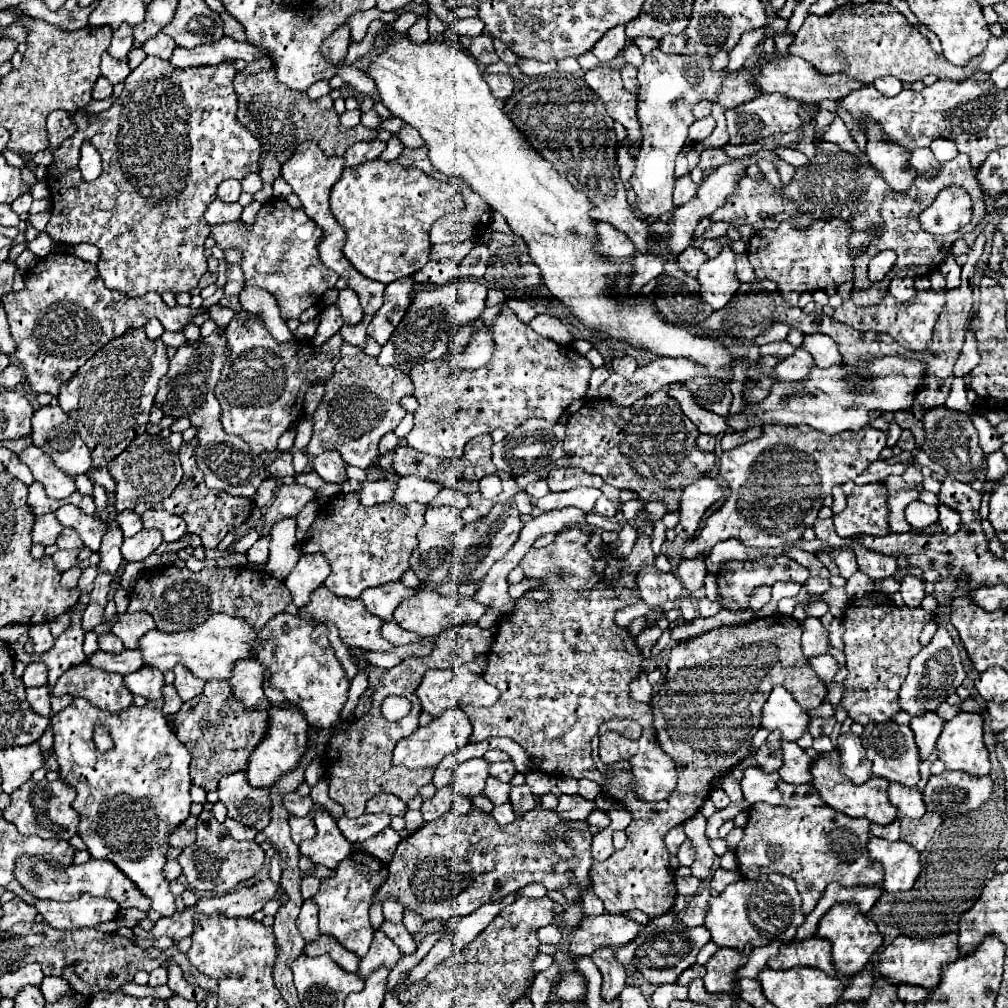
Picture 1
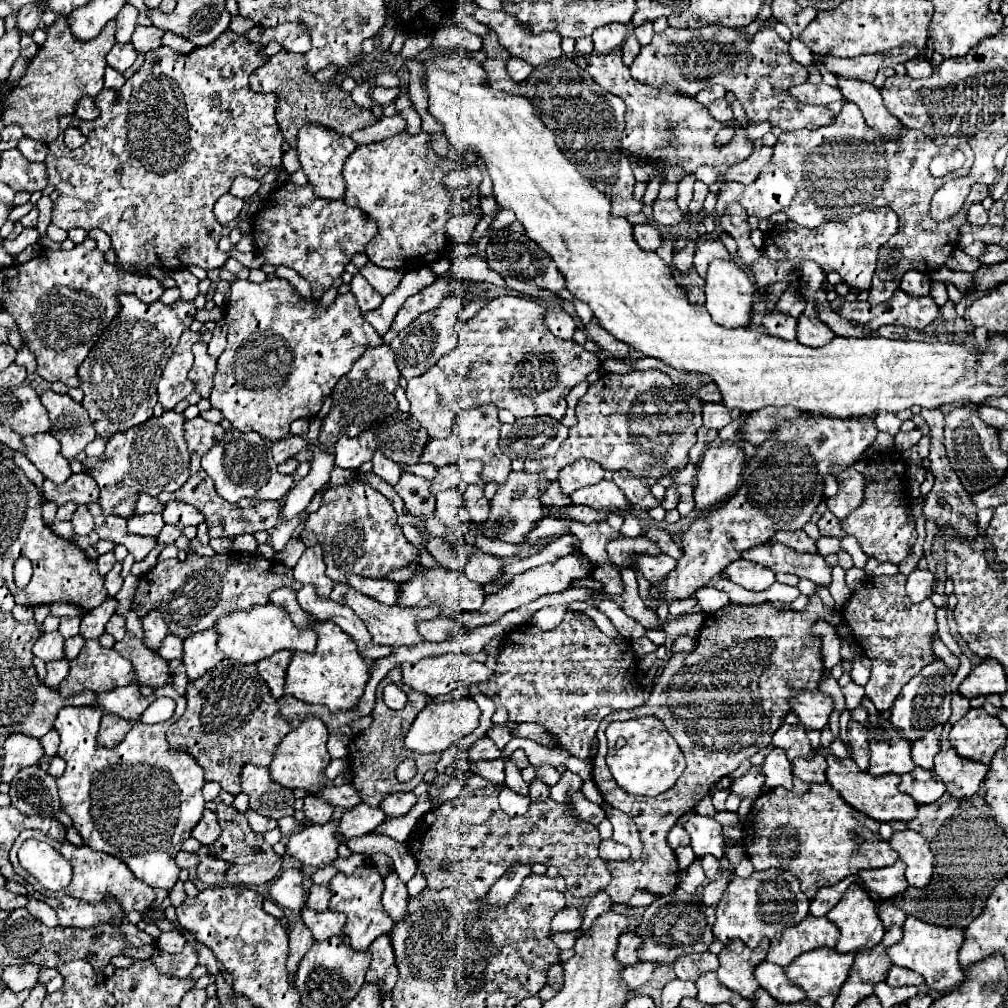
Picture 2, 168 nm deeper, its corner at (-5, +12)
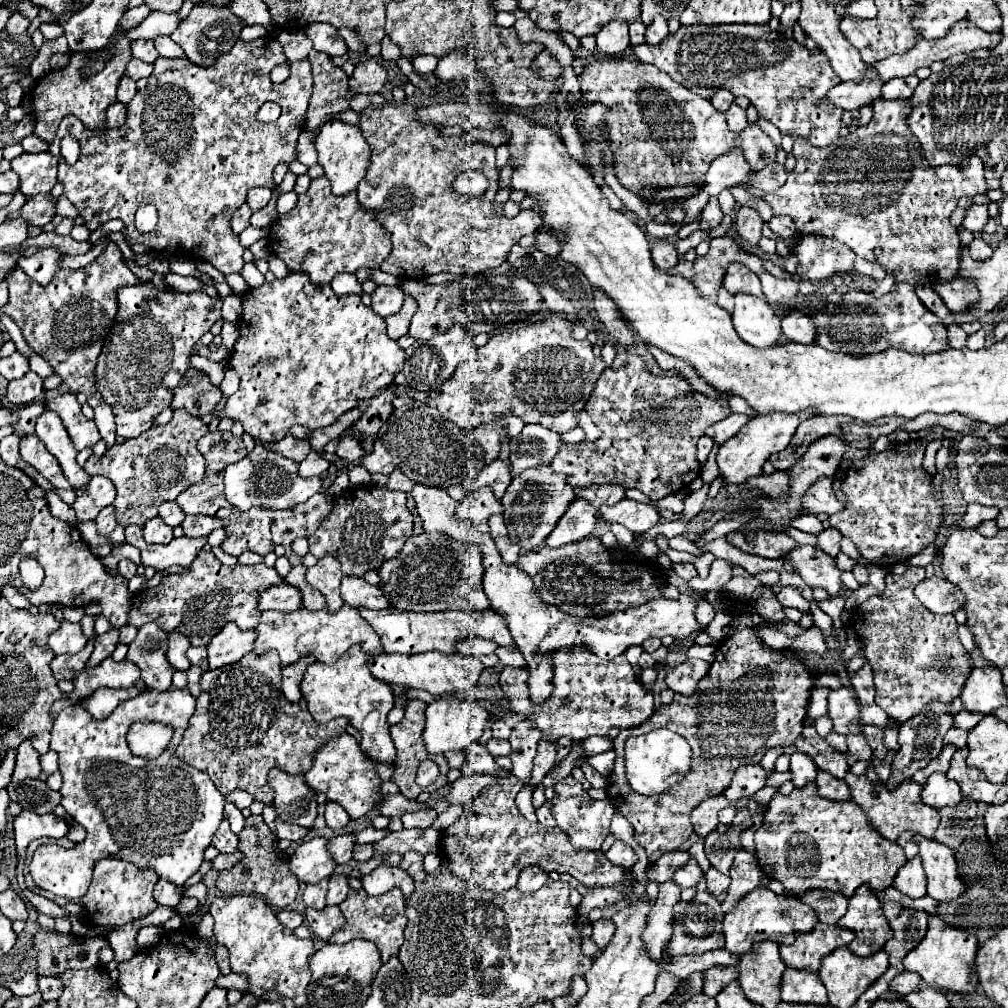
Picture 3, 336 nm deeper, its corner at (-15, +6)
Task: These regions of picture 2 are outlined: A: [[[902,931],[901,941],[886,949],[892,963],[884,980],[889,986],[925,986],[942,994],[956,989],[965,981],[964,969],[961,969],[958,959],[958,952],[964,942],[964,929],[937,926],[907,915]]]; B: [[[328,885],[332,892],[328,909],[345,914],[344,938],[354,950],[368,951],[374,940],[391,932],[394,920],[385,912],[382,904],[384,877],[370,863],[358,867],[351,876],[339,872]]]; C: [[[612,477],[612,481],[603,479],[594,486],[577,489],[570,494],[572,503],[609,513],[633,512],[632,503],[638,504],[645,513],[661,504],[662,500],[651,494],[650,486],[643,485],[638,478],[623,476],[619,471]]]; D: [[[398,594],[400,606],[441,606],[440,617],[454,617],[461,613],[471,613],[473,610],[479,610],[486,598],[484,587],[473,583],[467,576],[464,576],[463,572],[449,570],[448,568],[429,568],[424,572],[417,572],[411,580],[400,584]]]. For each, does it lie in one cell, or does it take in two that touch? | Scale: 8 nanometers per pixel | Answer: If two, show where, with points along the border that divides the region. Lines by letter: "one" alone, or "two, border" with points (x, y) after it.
A: two, border (892, 965), (901, 965), (912, 969), (921, 977), (924, 985)
B: one
C: two, border (612, 480), (622, 492), (631, 503)
D: one

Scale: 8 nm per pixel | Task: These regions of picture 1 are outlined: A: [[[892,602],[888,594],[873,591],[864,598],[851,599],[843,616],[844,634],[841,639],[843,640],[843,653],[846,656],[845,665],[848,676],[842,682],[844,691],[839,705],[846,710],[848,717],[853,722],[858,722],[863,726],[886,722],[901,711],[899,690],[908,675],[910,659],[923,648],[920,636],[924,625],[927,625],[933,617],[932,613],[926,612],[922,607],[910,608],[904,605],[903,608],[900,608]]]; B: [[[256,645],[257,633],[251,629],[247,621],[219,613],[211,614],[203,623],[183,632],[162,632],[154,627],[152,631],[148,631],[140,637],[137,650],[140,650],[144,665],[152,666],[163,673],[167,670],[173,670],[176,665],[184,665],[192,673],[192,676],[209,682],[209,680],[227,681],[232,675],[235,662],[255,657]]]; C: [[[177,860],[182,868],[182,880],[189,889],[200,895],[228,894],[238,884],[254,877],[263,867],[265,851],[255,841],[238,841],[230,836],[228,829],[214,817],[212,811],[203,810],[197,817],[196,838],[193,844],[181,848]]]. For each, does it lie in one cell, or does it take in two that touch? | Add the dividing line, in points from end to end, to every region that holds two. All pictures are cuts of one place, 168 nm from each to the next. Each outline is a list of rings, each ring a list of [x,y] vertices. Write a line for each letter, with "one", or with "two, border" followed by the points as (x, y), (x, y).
A: one
B: one
C: one

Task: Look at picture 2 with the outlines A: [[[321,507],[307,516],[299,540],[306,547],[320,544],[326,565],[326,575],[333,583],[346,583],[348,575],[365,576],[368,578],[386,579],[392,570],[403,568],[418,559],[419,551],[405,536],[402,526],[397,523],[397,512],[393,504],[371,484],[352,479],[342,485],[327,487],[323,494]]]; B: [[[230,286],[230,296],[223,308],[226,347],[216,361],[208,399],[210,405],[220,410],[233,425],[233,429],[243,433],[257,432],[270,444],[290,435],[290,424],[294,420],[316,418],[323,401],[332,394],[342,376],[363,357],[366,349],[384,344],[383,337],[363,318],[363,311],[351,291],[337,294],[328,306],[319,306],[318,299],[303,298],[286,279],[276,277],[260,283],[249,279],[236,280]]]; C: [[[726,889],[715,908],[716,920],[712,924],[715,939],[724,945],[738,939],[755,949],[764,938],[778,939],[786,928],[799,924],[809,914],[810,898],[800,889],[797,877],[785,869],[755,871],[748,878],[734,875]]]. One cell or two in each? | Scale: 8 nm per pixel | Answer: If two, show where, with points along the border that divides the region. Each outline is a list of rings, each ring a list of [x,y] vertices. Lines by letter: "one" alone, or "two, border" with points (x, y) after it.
A: one
B: one
C: one

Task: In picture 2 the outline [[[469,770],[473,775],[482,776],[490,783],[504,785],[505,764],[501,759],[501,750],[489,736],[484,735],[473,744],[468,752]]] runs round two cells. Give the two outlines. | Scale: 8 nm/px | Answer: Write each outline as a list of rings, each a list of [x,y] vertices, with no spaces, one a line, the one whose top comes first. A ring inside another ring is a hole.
[[[484,735],[473,744],[468,752],[469,762],[479,760],[497,760],[501,758],[501,750],[497,748],[489,736]]]
[[[504,759],[471,761],[469,770],[473,775],[482,776],[490,783],[504,785],[505,781]]]

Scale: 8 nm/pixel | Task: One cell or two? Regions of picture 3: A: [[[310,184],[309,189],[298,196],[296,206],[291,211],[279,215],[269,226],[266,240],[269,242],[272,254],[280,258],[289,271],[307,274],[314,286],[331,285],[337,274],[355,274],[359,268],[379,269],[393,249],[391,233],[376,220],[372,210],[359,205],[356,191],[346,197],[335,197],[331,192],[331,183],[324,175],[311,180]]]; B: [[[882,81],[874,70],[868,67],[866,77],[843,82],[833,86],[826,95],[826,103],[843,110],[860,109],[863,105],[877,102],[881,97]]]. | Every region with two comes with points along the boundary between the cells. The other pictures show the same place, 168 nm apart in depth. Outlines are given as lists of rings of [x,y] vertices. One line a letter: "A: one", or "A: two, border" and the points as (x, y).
A: one
B: one

